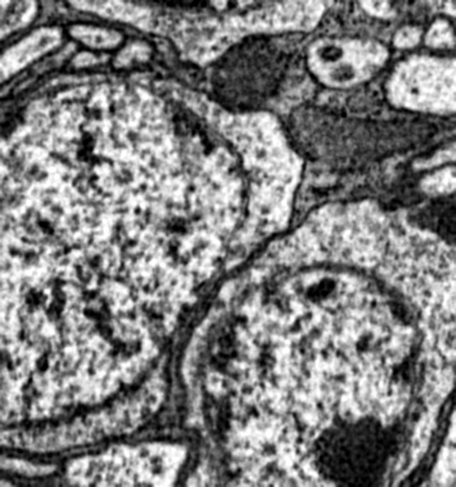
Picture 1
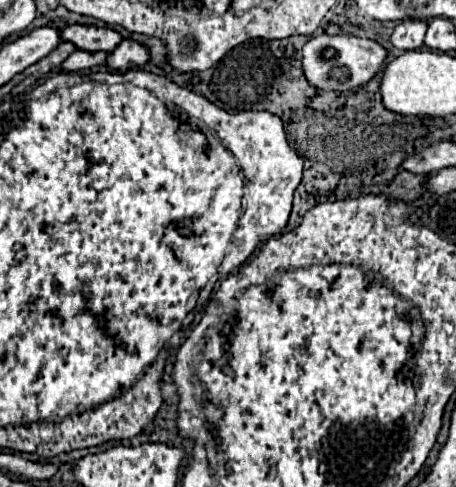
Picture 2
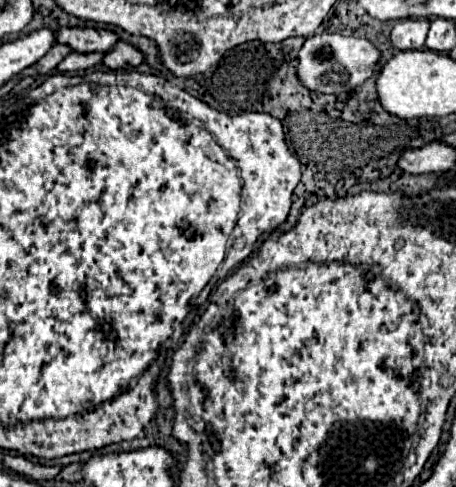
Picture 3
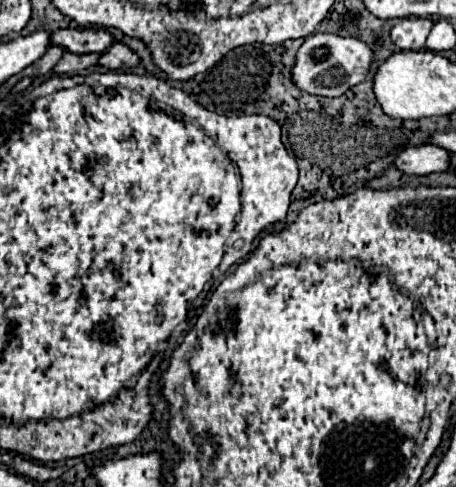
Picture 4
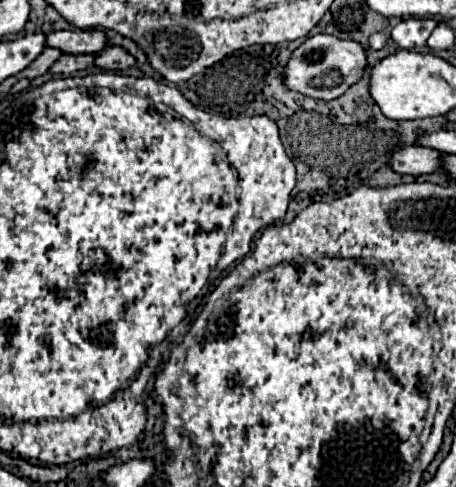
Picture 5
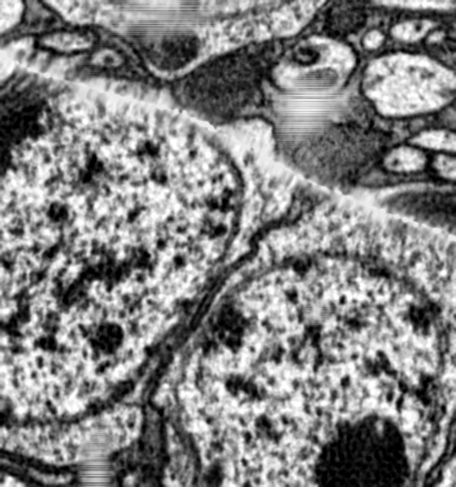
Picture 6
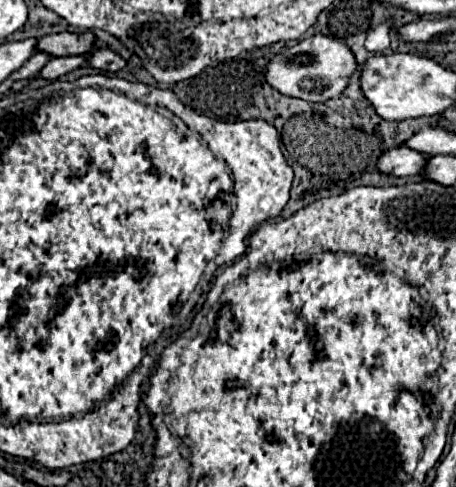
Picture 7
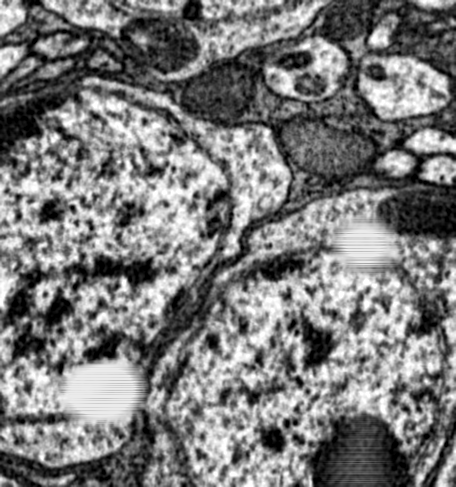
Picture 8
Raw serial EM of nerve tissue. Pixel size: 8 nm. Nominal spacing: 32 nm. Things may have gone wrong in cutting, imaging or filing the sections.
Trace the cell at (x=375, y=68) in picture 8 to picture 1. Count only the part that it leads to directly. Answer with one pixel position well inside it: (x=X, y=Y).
(x=421, y=84)

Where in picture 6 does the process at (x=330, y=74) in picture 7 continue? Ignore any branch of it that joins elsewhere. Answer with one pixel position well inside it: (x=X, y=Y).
(x=319, y=66)

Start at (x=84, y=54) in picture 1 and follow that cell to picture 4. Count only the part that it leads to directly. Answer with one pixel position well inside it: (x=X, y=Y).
(x=71, y=63)

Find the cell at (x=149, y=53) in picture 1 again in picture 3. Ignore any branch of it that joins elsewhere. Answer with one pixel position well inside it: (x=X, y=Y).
(x=122, y=56)

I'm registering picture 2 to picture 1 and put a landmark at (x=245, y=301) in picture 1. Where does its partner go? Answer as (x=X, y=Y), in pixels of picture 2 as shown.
(x=245, y=301)

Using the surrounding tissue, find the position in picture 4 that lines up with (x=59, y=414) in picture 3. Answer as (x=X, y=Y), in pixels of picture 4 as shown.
(x=59, y=414)

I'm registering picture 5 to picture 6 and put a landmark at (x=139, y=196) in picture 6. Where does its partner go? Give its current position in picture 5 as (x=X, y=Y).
(x=135, y=194)

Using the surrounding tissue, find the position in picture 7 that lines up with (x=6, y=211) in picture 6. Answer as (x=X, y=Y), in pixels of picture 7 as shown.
(x=2, y=209)

